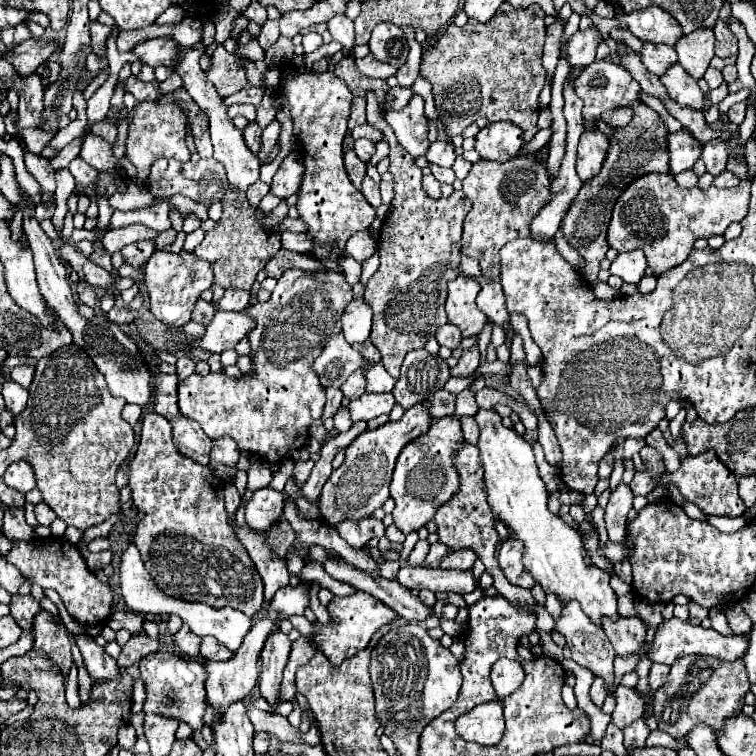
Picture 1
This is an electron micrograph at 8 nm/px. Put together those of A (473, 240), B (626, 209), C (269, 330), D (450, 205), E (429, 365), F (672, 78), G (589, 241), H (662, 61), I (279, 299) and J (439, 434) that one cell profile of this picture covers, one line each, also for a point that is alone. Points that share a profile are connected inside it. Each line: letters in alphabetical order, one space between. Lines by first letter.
A
B
C I
D
E
F
G
H
J

